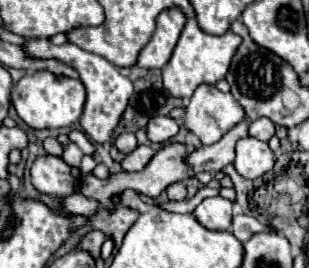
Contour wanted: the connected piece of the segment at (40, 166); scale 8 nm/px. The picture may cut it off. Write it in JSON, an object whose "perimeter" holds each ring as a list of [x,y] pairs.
{"perimeter":[[[40,156],[32,166],[32,184],[38,192],[68,196],[74,192],[74,178],[70,176],[70,166],[58,156]]]}

